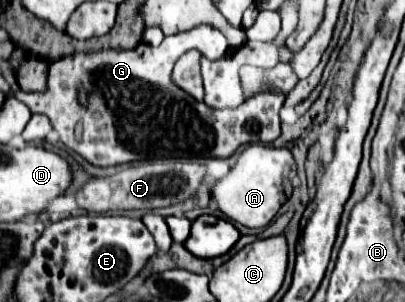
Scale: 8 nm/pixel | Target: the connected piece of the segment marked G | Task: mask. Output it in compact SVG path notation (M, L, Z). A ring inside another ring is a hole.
M200 25L186 33L164 37L162 45L158 47L142 43L134 51L108 49L94 53L72 53L50 63L46 91L18 91L16 99L26 103L32 113L45 114L52 121L52 127L58 133L60 141L96 167L112 167L120 163L154 159L154 157L202 157L202 151L204 157L230 157L240 145L248 145L254 141L272 143L280 135L278 111L284 105L284 95L258 93L238 105L236 109L212 109L192 99L192 95L184 93L170 77L174 63L186 51L198 49L208 59L220 59L226 55L226 47L230 45L226 43L226 37L218 29ZM80 91L86 91L88 95L86 105L82 105L78 99Z

